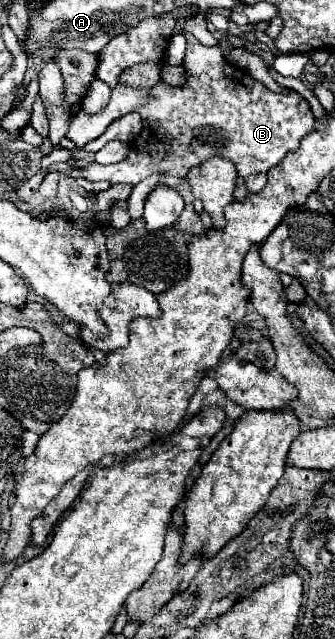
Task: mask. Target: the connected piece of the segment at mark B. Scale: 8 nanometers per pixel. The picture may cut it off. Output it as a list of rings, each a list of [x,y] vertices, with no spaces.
[[[189,33],[185,37],[185,87],[167,87],[163,83],[157,83],[153,89],[135,89],[117,85],[111,93],[109,105],[95,115],[87,115],[85,111],[79,111],[77,115],[71,113],[71,109],[67,109],[67,103],[63,101],[63,73],[59,65],[55,63],[55,59],[43,65],[43,69],[39,71],[39,95],[47,111],[51,143],[57,145],[59,137],[67,135],[73,143],[77,143],[77,147],[83,147],[85,143],[99,137],[113,119],[123,117],[125,113],[137,111],[141,113],[143,120],[143,131],[133,141],[133,147],[123,161],[110,165],[93,161],[81,169],[72,170],[67,176],[89,181],[109,181],[111,185],[137,185],[139,181],[155,173],[183,177],[191,167],[203,165],[209,157],[219,155],[231,159],[239,177],[245,181],[247,191],[257,193],[267,181],[267,171],[275,167],[289,151],[297,149],[301,139],[307,137],[311,129],[315,129],[317,119],[313,117],[309,103],[299,93],[273,93],[263,83],[251,79],[249,73],[227,62],[219,46],[201,45]]]

